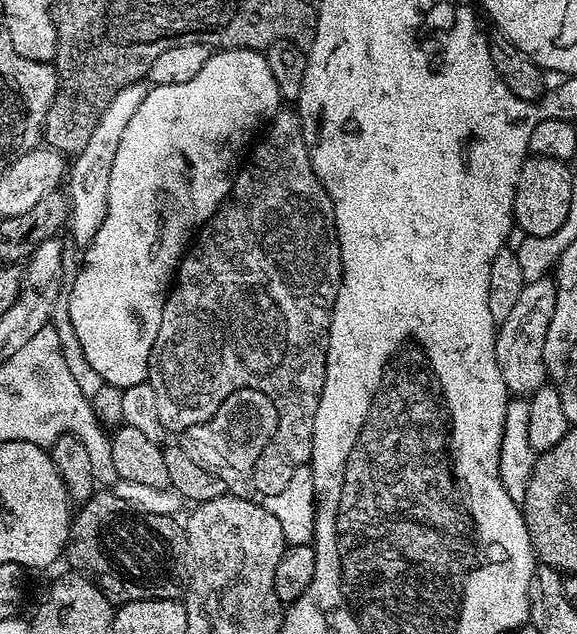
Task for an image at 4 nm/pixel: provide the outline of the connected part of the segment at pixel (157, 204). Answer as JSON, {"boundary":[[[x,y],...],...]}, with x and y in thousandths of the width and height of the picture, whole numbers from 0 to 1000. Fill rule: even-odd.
{"boundary":[[[376,79],[364,84],[359,101],[352,101],[352,109],[345,112],[345,120],[338,120],[338,126],[324,126],[324,132],[265,136],[255,142],[251,156],[222,191],[220,202],[208,216],[206,233],[199,241],[199,259],[192,259],[192,290],[185,297],[185,341],[179,341],[179,353],[172,353],[172,366],[165,366],[165,372],[146,393],[144,416],[130,435],[123,461],[118,459],[116,464],[121,502],[127,519],[133,525],[133,535],[158,580],[177,593],[180,607],[203,609],[211,617],[227,612],[227,606],[241,606],[256,598],[262,549],[267,547],[269,530],[276,530],[276,514],[282,511],[282,486],[305,440],[307,424],[321,405],[321,396],[333,383],[341,361],[354,356],[367,344],[369,336],[383,326],[383,320],[397,311],[397,303],[404,298],[407,270],[414,262],[411,248],[416,246],[418,235],[425,229],[426,232],[433,229],[432,216],[438,210],[444,213],[456,196],[464,194],[473,181],[489,172],[489,167],[490,156],[484,145],[484,132],[477,132],[477,120],[470,120],[470,107],[463,107],[459,87],[449,79]]]}

